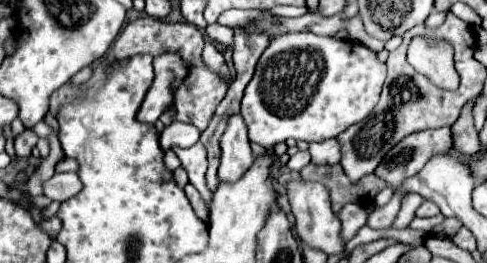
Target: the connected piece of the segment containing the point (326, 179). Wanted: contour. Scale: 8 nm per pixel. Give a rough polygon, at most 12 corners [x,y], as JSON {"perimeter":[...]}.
{"perimeter":[[340,165],[300,171],[328,187],[336,213],[346,203],[368,207],[386,187],[376,175],[352,183]]}

